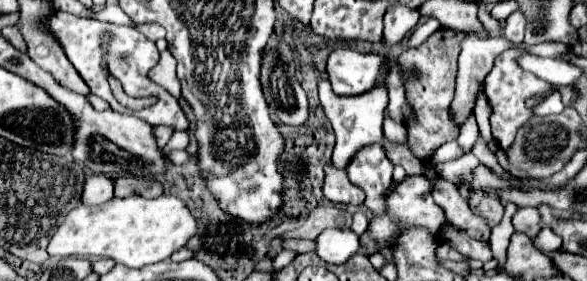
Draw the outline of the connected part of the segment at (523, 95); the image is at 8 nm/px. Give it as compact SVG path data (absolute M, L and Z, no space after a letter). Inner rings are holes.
M511 48L511 50L501 52L495 58L493 70L485 78L485 96L487 96L487 102L491 106L491 134L493 134L493 138L497 140L497 144L501 148L511 148L517 130L529 118L533 118L535 116L535 108L557 90L557 86L541 80L539 76L535 76L535 74L531 74L531 72L527 72L527 70L523 70L519 66L517 60L525 52L527 50L521 50L521 48ZM529 98L537 98L537 104L535 106L527 106Z

